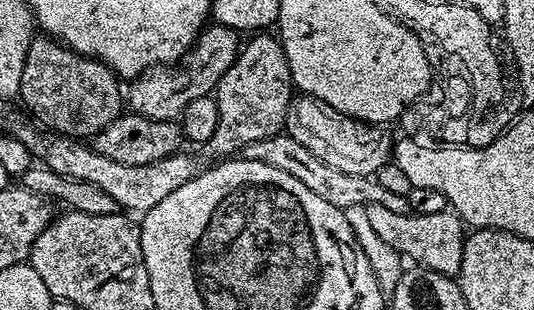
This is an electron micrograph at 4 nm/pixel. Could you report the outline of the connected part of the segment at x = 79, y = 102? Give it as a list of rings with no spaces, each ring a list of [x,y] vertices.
[[[35,37],[25,57],[18,98],[23,99],[22,106],[32,116],[35,114],[34,118],[44,128],[57,135],[87,141],[101,133],[101,129],[105,129],[105,125],[109,125],[118,115],[124,114],[125,95],[119,92],[119,86],[121,80],[111,68],[88,59],[86,55],[76,55],[50,38]]]

